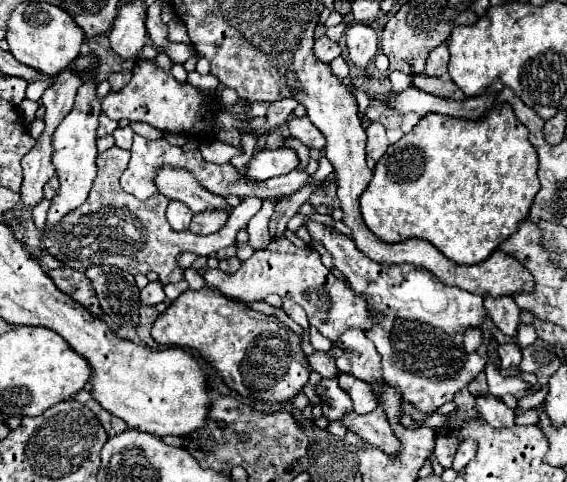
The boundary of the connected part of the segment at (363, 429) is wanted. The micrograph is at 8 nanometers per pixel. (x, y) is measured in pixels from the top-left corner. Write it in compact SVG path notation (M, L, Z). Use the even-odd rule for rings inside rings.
M381 407L367 415L357 415L355 411L347 411L339 421L369 445L379 445L379 449L385 449L385 453L389 455L397 451L397 437L393 437L393 431L385 421Z

